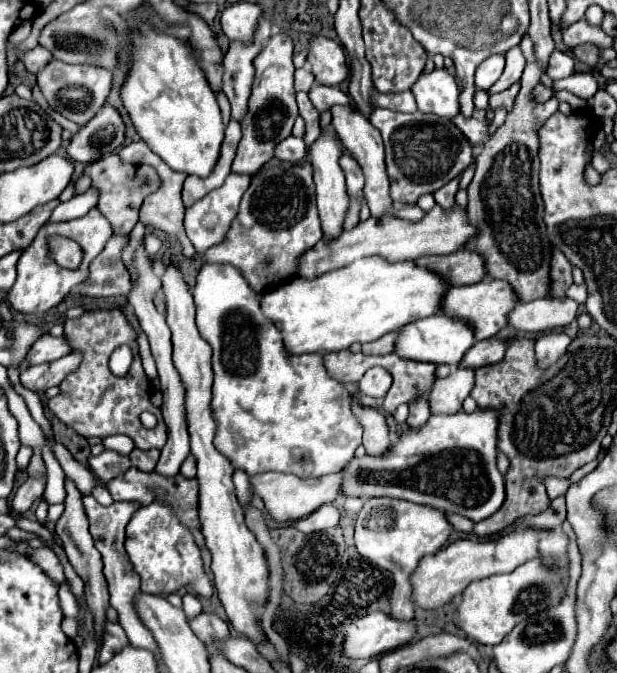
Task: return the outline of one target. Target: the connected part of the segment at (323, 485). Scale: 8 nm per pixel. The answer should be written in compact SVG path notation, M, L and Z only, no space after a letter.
M264 473L258 477L252 477L254 495L260 495L264 499L264 505L268 513L276 521L296 521L304 515L310 515L318 507L326 503L334 503L342 497L342 473L316 477L316 479L302 479L296 475L284 475L284 473Z

